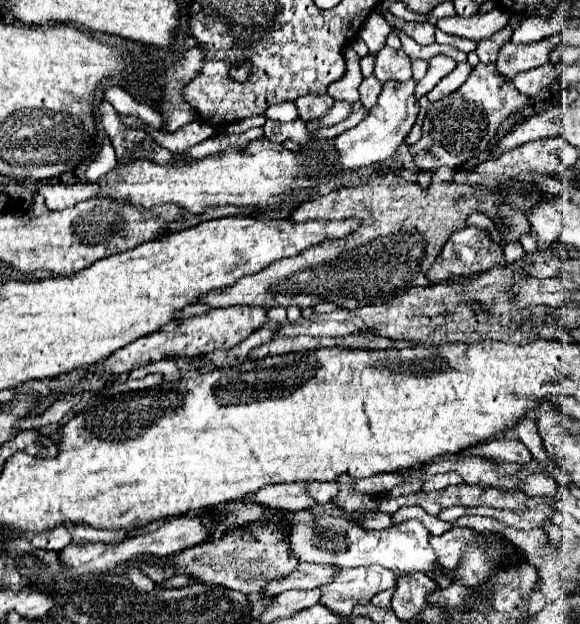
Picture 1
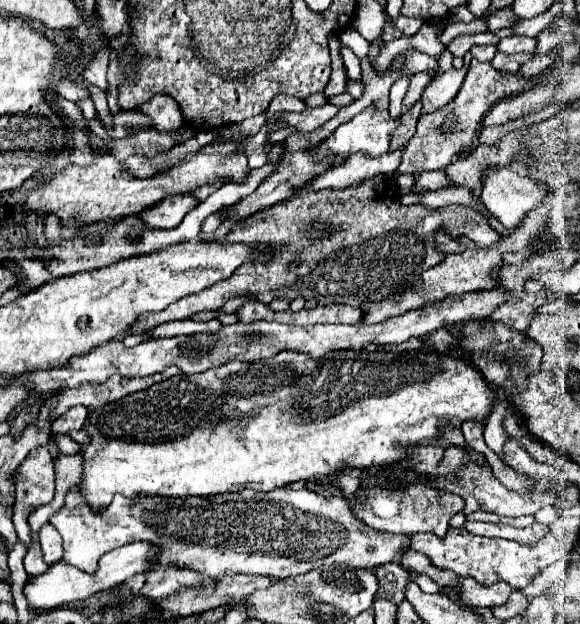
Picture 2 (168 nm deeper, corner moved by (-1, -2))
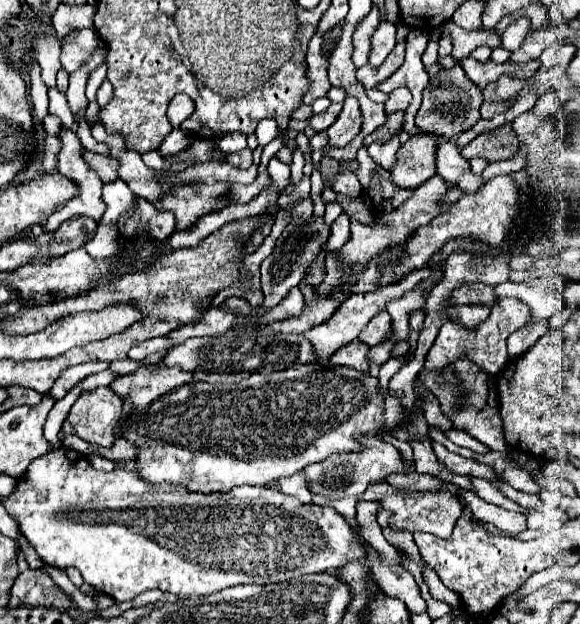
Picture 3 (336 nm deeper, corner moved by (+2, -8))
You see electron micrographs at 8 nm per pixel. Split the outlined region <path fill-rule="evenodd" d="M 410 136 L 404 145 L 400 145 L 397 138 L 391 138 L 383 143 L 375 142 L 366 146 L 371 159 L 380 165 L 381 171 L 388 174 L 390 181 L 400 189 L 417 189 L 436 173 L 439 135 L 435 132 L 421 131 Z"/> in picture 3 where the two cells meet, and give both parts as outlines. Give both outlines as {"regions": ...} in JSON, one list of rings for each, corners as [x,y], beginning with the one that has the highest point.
{"regions":[[[[421,131],[400,145],[397,164],[388,173],[400,189],[417,189],[436,173],[438,134]]],[[[391,138],[383,143],[375,142],[366,146],[367,152],[377,165],[380,165],[381,171],[388,174],[393,166],[397,164],[397,153],[400,149],[397,138]]]]}

